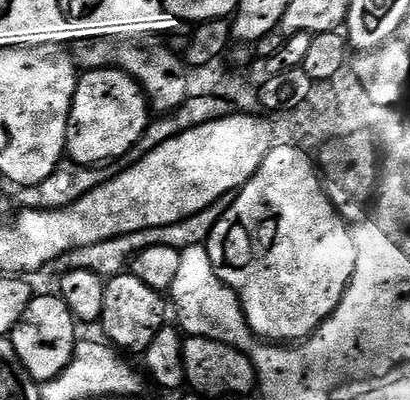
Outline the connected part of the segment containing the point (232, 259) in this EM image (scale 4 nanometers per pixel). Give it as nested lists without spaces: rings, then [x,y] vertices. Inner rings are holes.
[[[290,149],[282,150],[272,150],[269,158],[261,165],[259,172],[224,206],[221,221],[217,221],[213,233],[205,242],[213,273],[233,293],[248,334],[253,339],[263,341],[269,346],[266,348],[292,351],[312,339],[339,312],[339,308],[347,300],[347,296],[351,293],[351,285],[355,281],[355,270],[359,268],[359,248],[356,240],[351,240],[352,232],[334,214],[329,213],[320,192],[317,190],[316,180],[309,170],[308,164],[307,167],[303,164],[306,163],[304,156],[298,155],[296,151]]]

